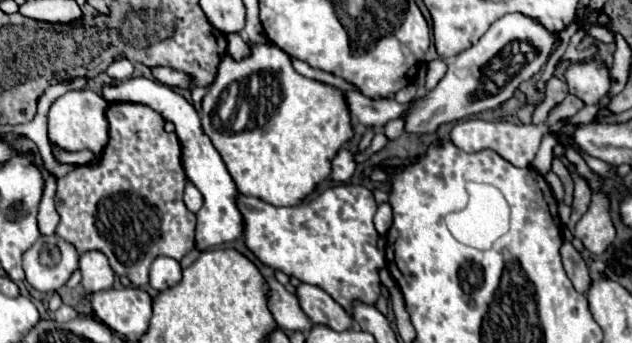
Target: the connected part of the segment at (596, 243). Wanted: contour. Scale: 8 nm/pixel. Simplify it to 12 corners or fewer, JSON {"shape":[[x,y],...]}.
{"shape":[[593,194],[575,226],[591,254],[603,254],[615,240],[609,202]]}

